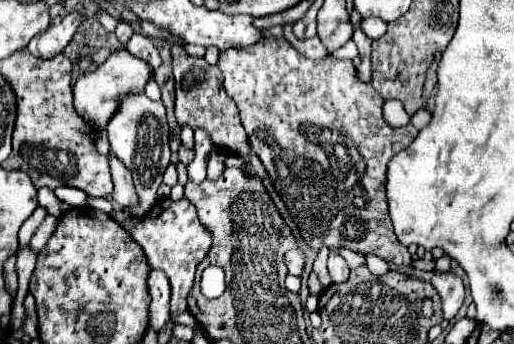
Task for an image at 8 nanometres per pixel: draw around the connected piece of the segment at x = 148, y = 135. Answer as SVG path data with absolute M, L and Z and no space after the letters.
M128 92L118 104L118 110L108 120L106 126L110 154L114 154L124 166L132 172L136 192L140 196L140 204L132 210L126 210L130 222L138 222L144 218L146 210L150 210L156 202L156 190L162 184L162 174L170 164L170 148L168 148L168 124L164 104L158 100L150 100L144 92Z

